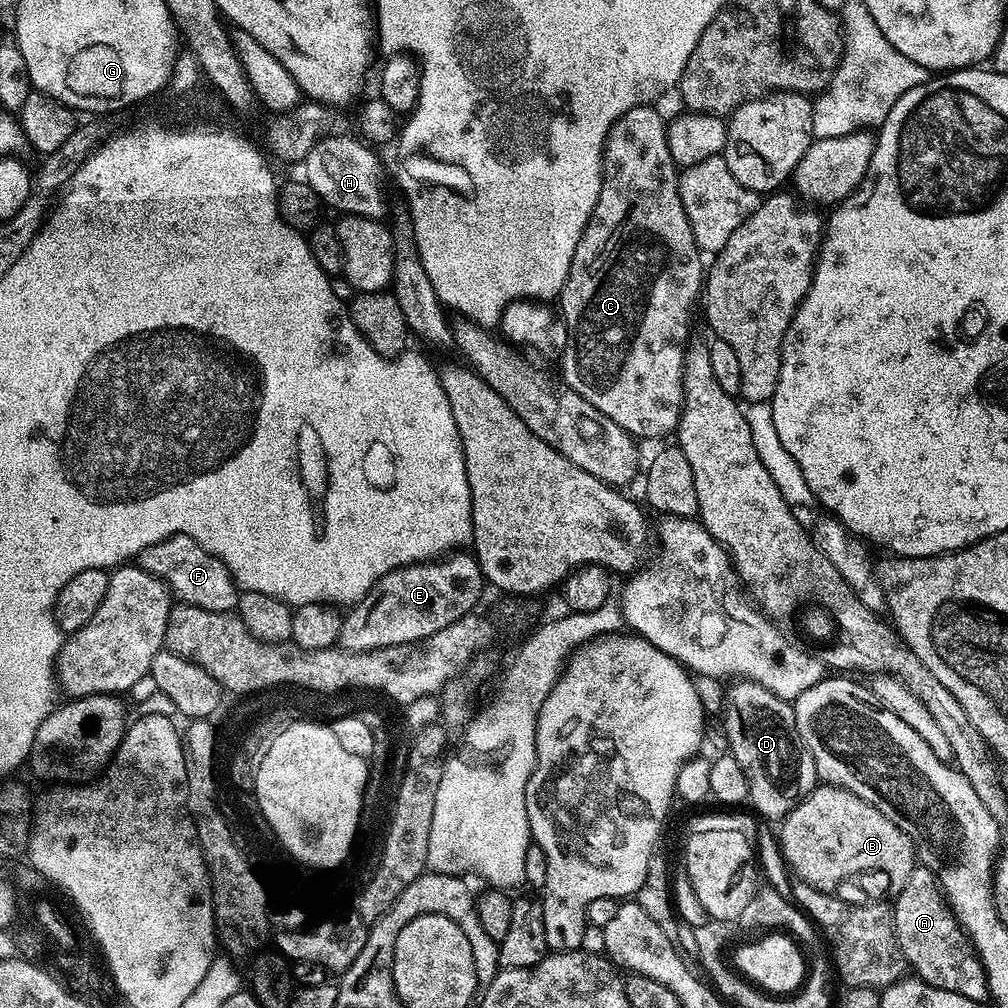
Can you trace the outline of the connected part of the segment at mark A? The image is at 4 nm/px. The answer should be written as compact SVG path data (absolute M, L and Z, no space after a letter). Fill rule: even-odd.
M923 866L913 868L899 888L896 904L891 905L892 925L905 965L911 971L913 968L916 971L913 973L930 986L957 992L971 1000L987 1001L989 993L984 969L952 915L930 869Z

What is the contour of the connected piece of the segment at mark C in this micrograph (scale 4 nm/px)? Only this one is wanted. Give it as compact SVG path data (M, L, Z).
M639 104L637 108L626 110L626 114L622 114L622 118L613 126L608 141L604 143L604 177L600 187L600 197L574 250L568 277L558 297L560 303L558 312L568 331L568 341L562 353L564 383L570 385L578 394L582 394L582 398L586 398L590 406L602 410L606 418L618 422L618 426L622 426L624 432L629 432L633 438L639 438L641 441L656 440L659 436L670 435L671 432L673 435L680 427L680 415L684 410L684 359L690 344L688 335L692 332L692 315L695 312L697 315L706 279L706 260L704 264L703 259L705 260L705 257L694 242L694 230L690 230L690 218L682 206L680 172L674 158L670 158L665 117L660 117L659 110L652 104Z

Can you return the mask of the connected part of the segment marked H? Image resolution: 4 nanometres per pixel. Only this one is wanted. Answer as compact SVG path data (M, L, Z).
M344 137L335 139L336 148L317 147L304 159L303 179L327 207L329 204L337 208L337 213L383 221L388 212L388 196L384 193L384 168L364 140Z

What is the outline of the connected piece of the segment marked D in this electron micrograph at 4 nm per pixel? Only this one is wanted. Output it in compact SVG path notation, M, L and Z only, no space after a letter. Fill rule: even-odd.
M736 678L729 684L732 685L729 688L727 685L722 692L722 717L724 716L724 736L728 739L727 751L746 774L748 800L756 807L757 814L773 822L779 822L818 787L814 758L810 750L806 750L798 734L796 710L789 701L770 694L766 686L758 686L758 682L753 680Z

